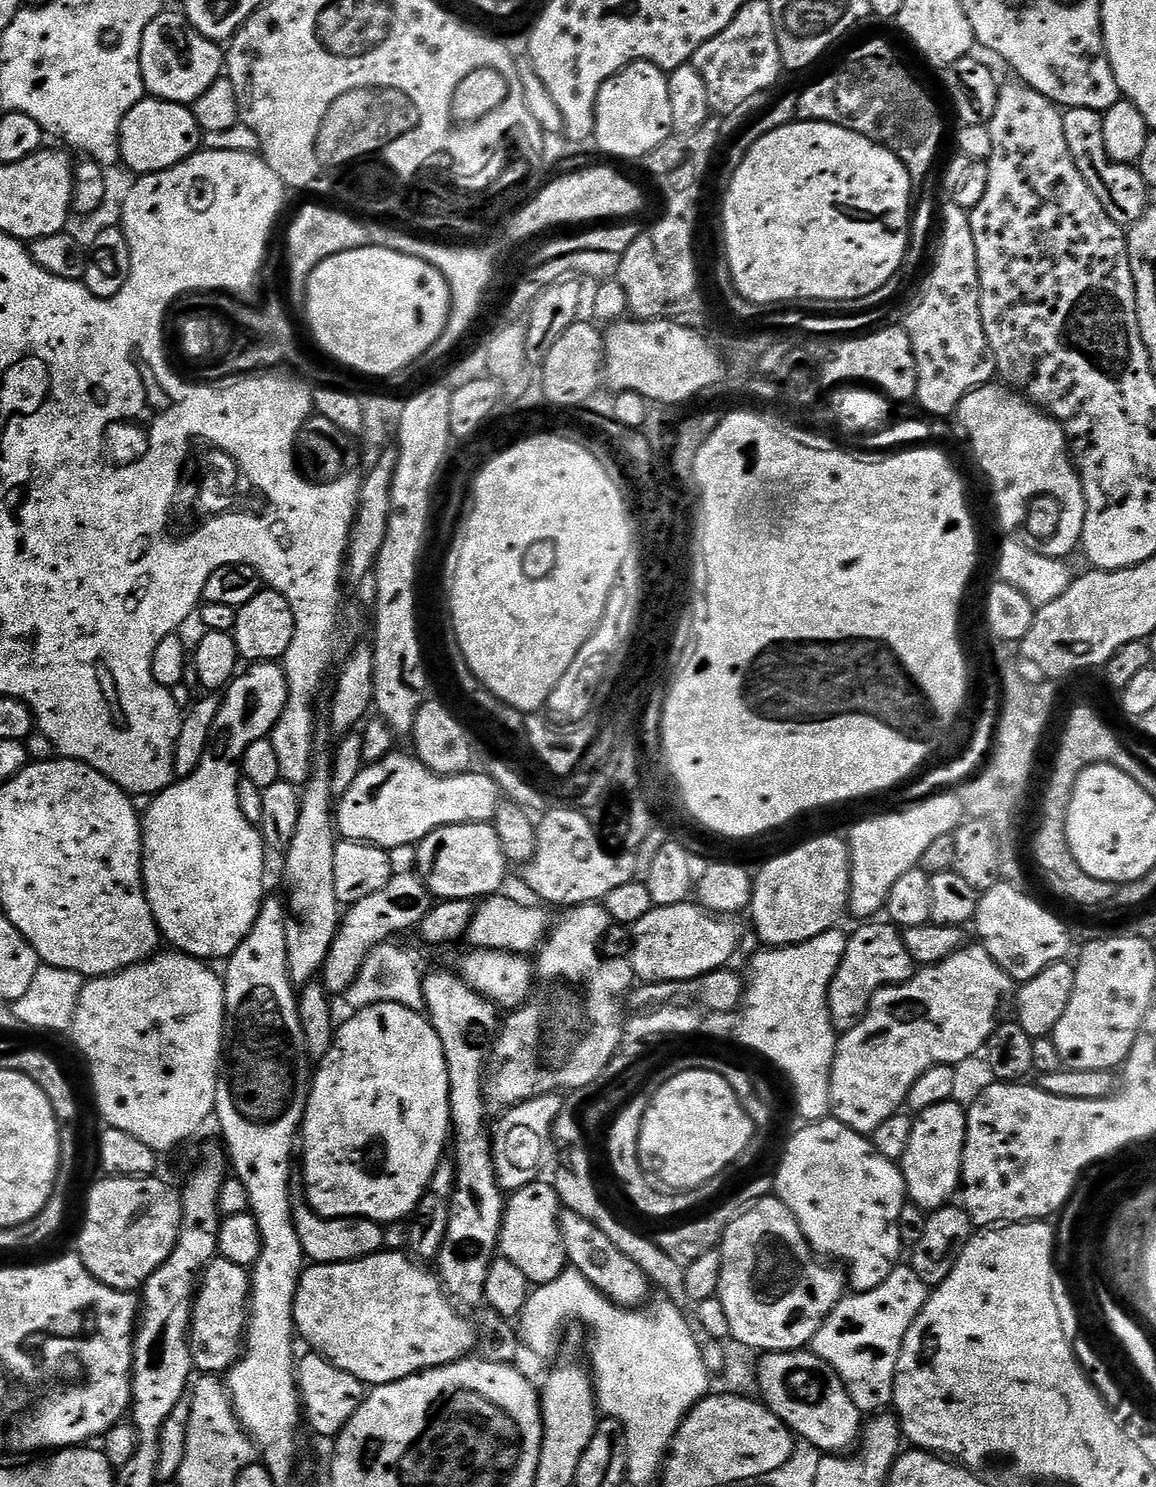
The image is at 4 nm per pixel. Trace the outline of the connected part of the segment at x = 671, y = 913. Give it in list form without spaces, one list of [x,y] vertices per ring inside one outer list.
[[[696,902],[674,906],[654,906],[646,918],[634,926],[636,937],[632,940],[632,969],[641,981],[678,982],[697,980],[711,972],[727,969],[744,940],[744,928],[739,919],[728,914],[709,912]]]

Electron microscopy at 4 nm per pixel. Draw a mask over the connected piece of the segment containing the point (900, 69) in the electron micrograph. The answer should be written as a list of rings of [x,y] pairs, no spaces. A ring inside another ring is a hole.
[[[866,41],[841,62],[840,68],[803,89],[799,96],[802,98],[802,102],[796,102],[799,119],[840,124],[883,144],[907,166],[913,181],[920,182],[931,174],[932,163],[944,140],[940,108],[886,41]]]

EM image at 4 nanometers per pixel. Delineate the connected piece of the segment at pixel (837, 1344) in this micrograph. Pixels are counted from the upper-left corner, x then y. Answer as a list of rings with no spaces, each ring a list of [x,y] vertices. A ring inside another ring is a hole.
[[[898,1266],[878,1286],[869,1292],[852,1292],[845,1295],[843,1300],[834,1306],[834,1310],[822,1322],[818,1334],[814,1334],[810,1350],[819,1360],[824,1360],[842,1378],[854,1406],[862,1414],[880,1414],[889,1407],[894,1398],[894,1382],[896,1381],[896,1367],[902,1350],[902,1342],[910,1330],[912,1323],[918,1318],[918,1314],[926,1306],[930,1295],[930,1286],[922,1282],[922,1278],[911,1266]]]

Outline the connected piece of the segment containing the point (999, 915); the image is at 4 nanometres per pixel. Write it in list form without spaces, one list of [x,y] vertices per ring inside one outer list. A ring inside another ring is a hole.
[[[997,882],[993,888],[983,889],[976,908],[974,929],[980,935],[979,943],[994,958],[994,962],[1014,982],[1023,982],[1042,974],[1046,966],[1065,959],[1069,954],[1070,928],[1064,925],[1048,908],[1043,908],[1032,896],[1027,896],[1015,883]]]

